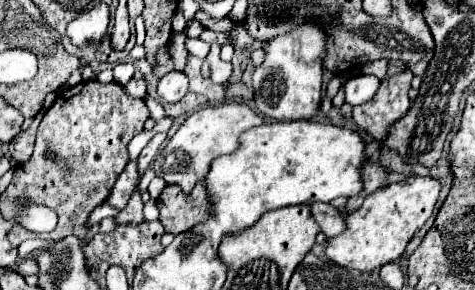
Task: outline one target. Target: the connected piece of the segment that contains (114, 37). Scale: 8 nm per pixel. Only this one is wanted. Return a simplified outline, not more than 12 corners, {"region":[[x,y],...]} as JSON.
{"region":[[126,20],[114,22],[110,40],[112,46],[122,50],[128,40]]}

